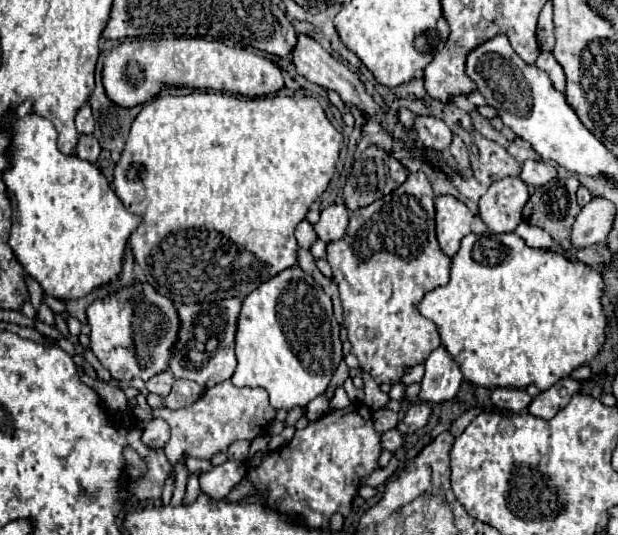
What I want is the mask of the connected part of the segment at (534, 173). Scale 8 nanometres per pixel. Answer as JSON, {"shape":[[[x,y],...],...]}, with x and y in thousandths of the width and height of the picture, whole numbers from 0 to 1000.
{"shape":[[[851,299],[845,307],[845,325],[841,333],[854,344],[854,348],[880,348],[890,336],[900,333],[900,314],[890,307],[877,307],[877,303],[864,303],[864,299]]]}

